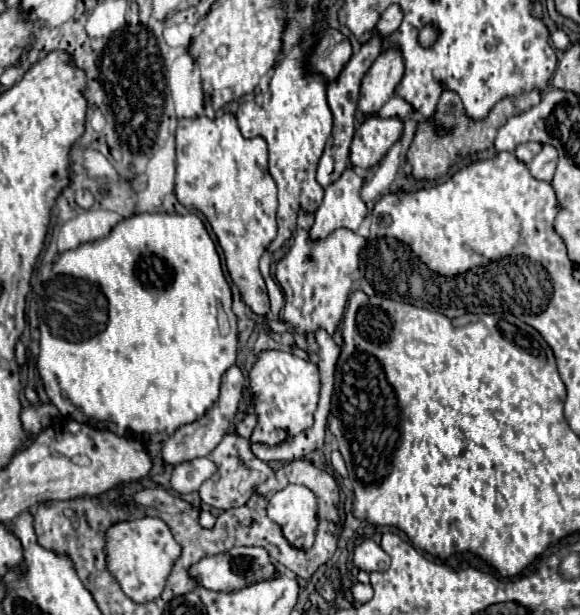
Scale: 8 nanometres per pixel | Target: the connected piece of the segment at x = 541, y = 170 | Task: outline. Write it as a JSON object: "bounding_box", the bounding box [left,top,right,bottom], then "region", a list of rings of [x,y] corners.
{"bounding_box":[528,145,558,183],"region":[[[544,145],[542,151],[530,161],[528,169],[534,179],[550,183],[554,177],[554,171],[556,171],[556,163],[558,163],[558,151],[550,145]]]}

